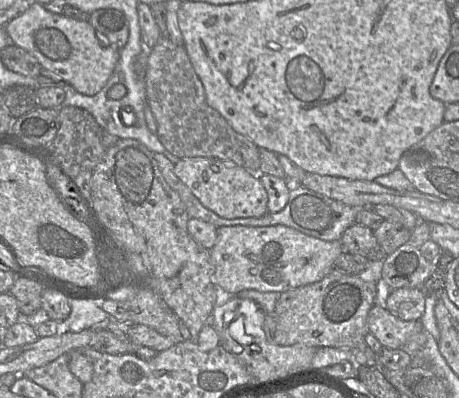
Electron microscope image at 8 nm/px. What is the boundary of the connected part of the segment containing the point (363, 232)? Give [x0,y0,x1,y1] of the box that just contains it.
[339,223,385,261]

